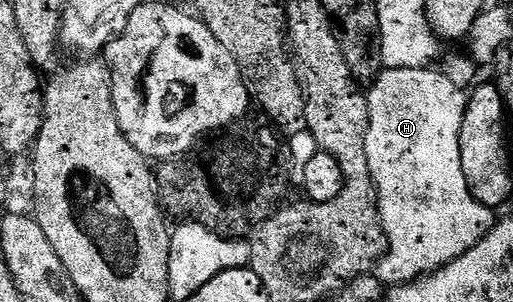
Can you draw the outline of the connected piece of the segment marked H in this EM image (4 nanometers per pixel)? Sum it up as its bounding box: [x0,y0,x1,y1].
[366,66,495,286]

